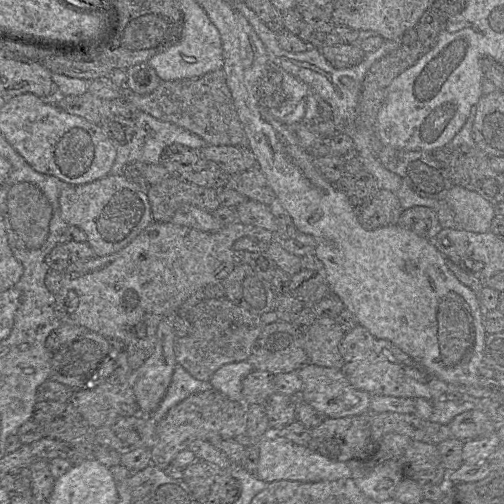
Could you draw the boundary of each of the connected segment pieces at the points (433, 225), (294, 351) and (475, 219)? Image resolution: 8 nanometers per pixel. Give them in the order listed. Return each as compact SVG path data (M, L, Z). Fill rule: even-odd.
M423 206L403 210L398 224L428 240L433 240L442 230L436 212Z
M277 320L263 327L246 361L252 365L254 370L267 372L275 376L297 372L302 366L308 363L308 358L302 346L302 336L291 323Z
M453 186L446 194L446 202L451 208L457 228L475 233L490 230L494 206L478 193L461 186Z

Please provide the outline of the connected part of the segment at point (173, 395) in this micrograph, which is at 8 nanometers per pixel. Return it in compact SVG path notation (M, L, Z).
M176 364L171 383L158 408L148 418L157 424L175 405L192 394L210 390L211 384L193 378L181 365Z

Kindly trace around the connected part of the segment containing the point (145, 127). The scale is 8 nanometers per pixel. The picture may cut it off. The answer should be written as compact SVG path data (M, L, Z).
M139 112L135 125L132 139L116 148L116 159L109 174L122 175L123 168L132 162L160 164L162 152L172 144L181 144L195 151L207 145L196 134L175 124L160 121L145 112Z

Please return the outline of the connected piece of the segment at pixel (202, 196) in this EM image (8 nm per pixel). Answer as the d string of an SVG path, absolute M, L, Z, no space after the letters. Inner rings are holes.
M167 176L147 190L152 219L156 223L171 222L175 212L186 205L212 213L220 207L217 191Z

